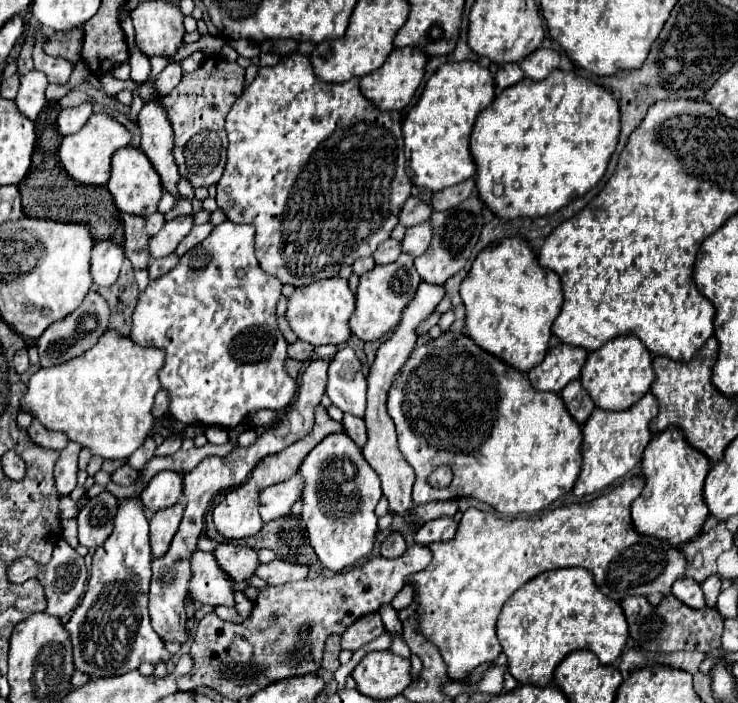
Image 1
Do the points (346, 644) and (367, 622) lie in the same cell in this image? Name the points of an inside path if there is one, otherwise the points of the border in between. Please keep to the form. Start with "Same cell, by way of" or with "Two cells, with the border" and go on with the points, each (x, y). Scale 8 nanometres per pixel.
Same cell, by way of (358, 638)

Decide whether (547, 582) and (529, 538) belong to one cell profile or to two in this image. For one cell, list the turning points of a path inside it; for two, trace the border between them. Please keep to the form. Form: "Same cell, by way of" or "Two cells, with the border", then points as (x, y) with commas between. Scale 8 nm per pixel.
Two cells, with the border (511, 597), (523, 584), (526, 584), (529, 580), (543, 572), (559, 568), (584, 568)

